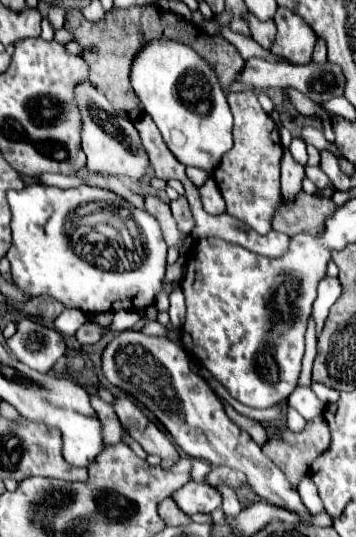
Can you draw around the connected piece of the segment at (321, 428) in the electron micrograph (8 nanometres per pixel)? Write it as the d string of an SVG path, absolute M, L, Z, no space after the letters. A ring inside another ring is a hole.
M315 417L315 419L307 421L303 431L299 431L299 433L293 433L287 425L281 425L281 423L265 423L265 431L267 431L267 441L261 447L263 453L287 475L291 487L296 490L303 475L309 471L311 463L331 447L331 433L329 433L327 421L323 417Z

